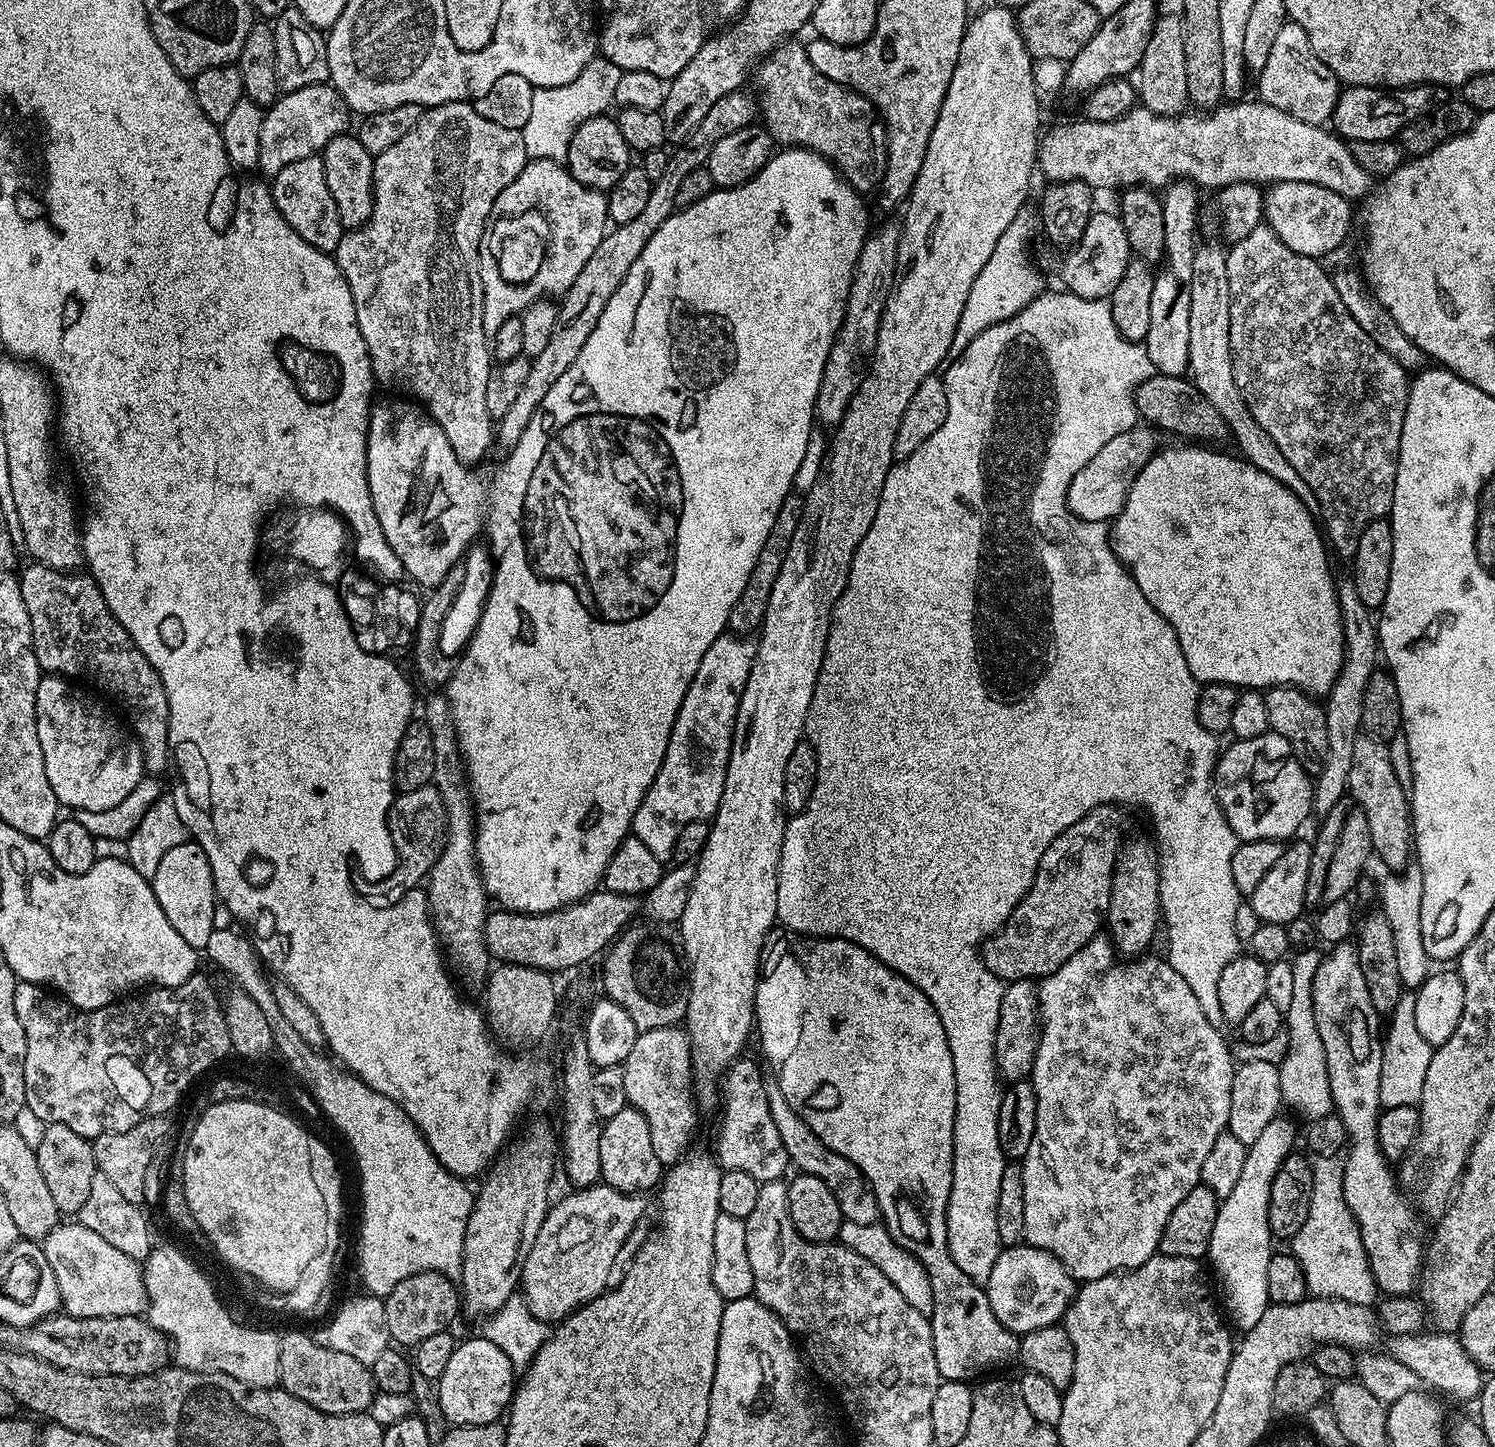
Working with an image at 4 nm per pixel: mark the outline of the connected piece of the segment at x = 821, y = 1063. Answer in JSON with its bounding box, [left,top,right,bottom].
[754,931,1020,1382]

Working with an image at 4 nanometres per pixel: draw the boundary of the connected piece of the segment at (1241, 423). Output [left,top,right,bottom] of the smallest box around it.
[1188,245,1319,512]

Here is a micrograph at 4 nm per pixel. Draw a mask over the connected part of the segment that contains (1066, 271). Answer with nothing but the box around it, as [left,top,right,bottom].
[1060,211,1132,300]

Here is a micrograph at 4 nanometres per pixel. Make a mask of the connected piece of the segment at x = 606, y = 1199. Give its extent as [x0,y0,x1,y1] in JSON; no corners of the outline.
[520,1182,644,1322]

